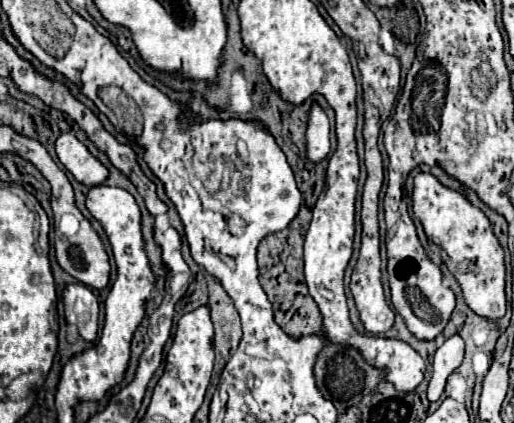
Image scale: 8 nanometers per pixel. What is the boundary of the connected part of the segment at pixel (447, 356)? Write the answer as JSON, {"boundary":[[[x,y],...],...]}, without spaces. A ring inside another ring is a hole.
{"boundary":[[[453,335],[435,351],[433,363],[459,363],[459,359],[463,359],[463,339]]]}

